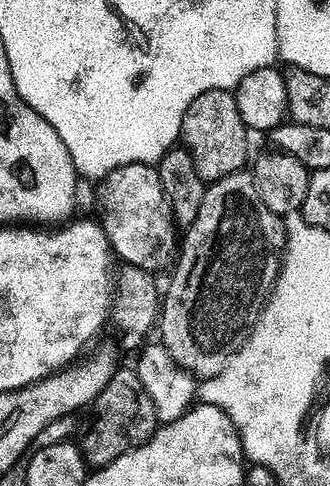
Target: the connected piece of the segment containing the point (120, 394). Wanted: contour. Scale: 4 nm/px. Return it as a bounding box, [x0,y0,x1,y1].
[79,368,159,467]

